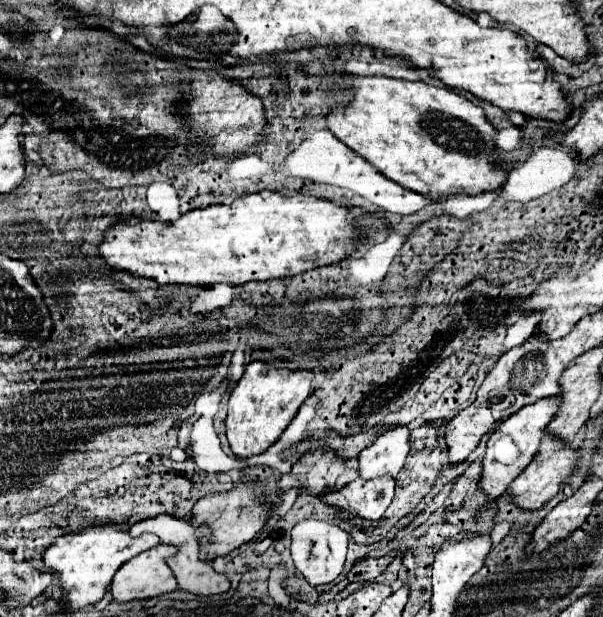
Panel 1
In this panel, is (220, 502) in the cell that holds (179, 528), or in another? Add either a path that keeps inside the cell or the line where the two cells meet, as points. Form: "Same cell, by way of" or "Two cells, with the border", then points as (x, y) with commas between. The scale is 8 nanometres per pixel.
Two cells, with the border (191, 518), (192, 523), (197, 528), (203, 526), (209, 527), (209, 536), (201, 536), (199, 538), (199, 556), (202, 561), (214, 561)

